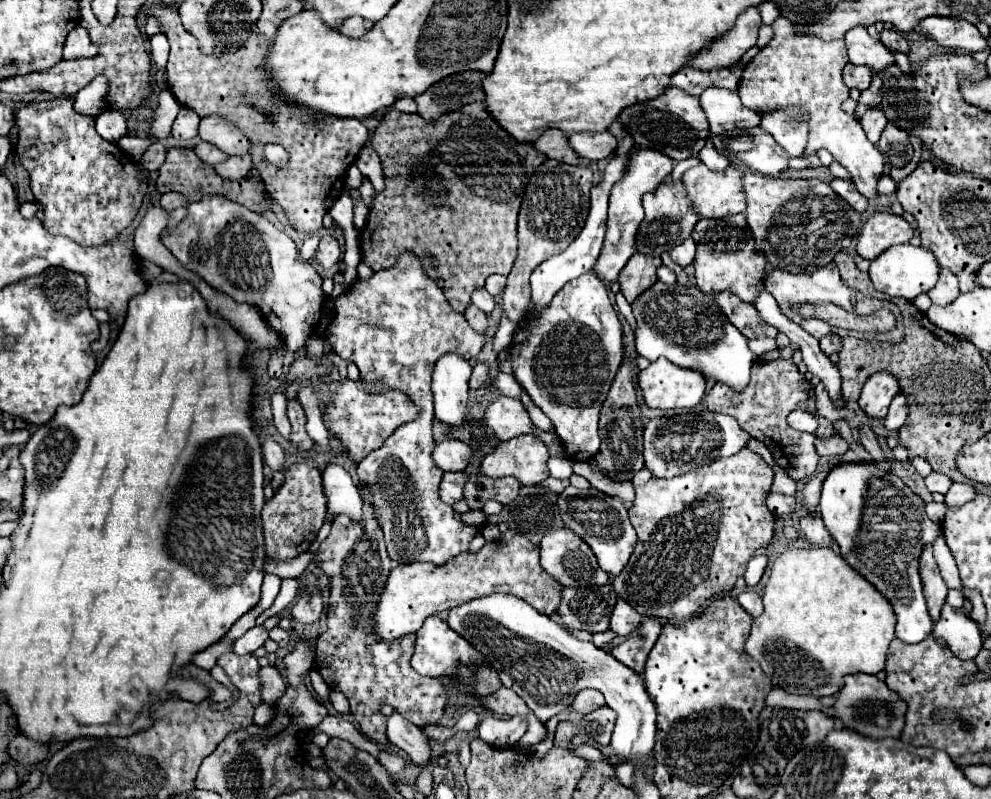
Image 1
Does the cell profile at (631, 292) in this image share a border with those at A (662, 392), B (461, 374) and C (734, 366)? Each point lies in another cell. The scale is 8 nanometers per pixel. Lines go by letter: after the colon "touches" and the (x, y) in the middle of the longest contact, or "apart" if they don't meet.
A: apart
B: apart
C: touches (643, 292)

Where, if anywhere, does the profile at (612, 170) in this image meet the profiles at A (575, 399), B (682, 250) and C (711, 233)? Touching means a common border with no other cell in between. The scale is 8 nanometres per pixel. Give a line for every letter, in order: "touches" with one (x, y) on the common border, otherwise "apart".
A: touches (557, 292)
B: apart
C: apart

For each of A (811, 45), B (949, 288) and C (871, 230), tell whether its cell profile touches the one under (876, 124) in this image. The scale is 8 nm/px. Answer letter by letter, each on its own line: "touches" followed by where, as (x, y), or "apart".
A: touches (865, 134)
B: apart
C: apart

